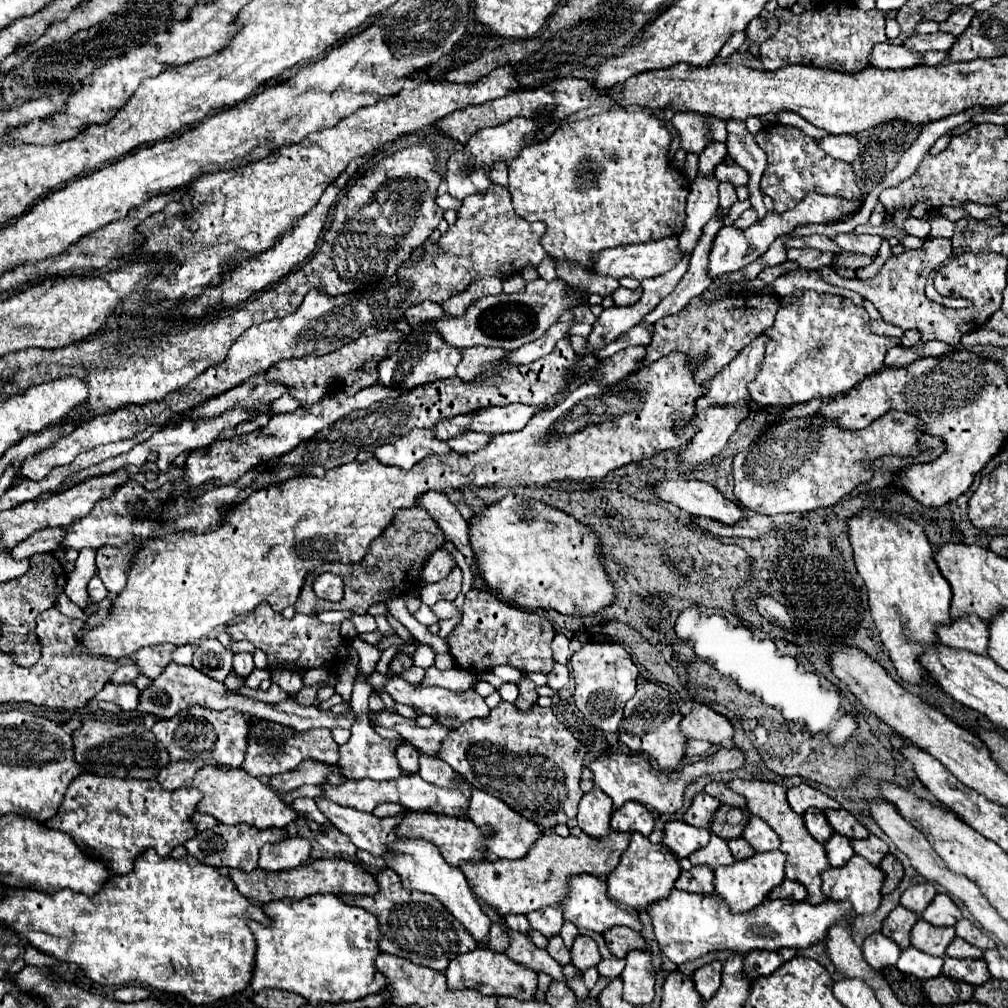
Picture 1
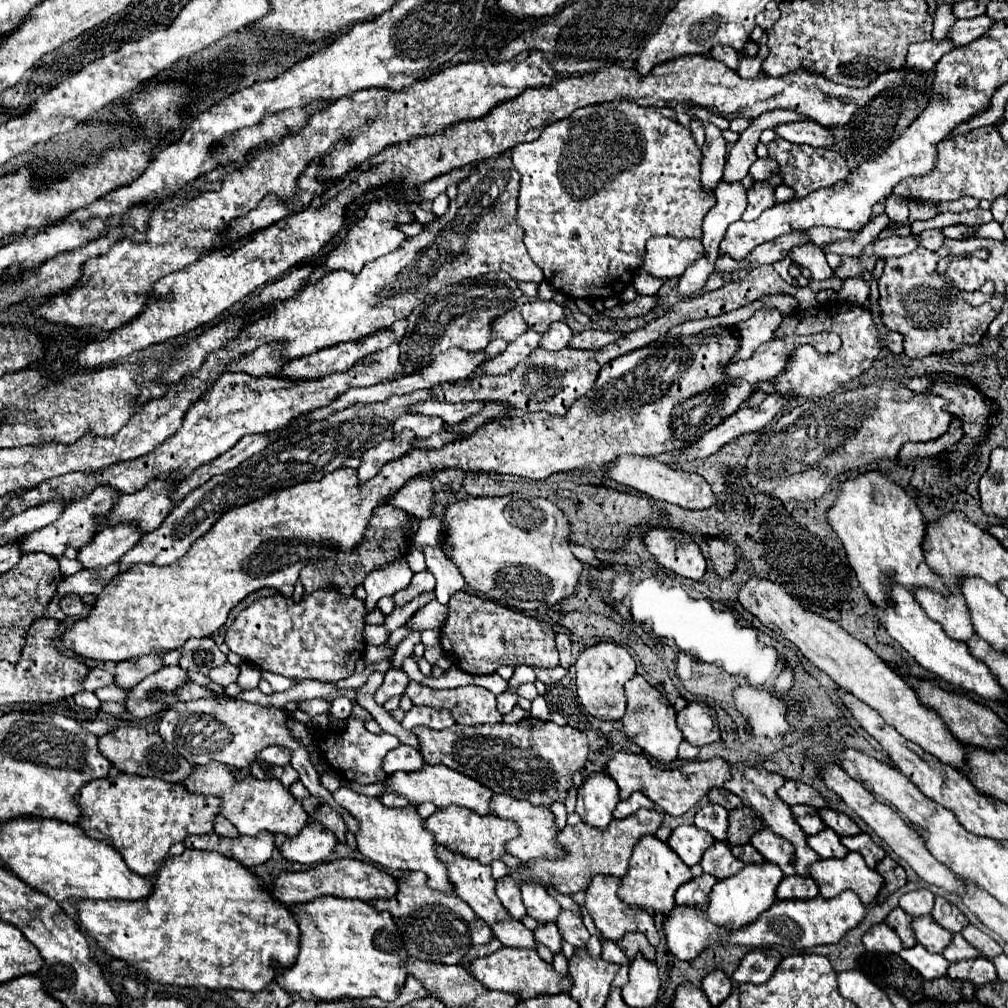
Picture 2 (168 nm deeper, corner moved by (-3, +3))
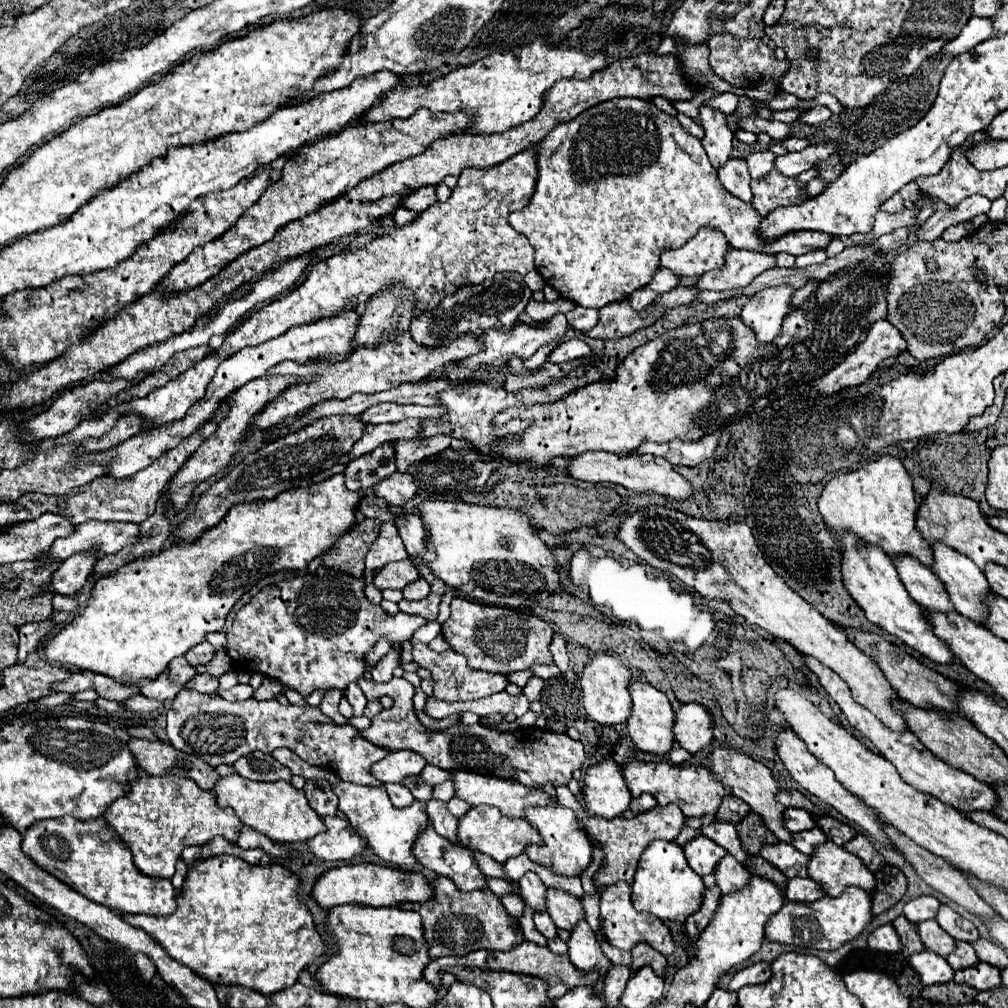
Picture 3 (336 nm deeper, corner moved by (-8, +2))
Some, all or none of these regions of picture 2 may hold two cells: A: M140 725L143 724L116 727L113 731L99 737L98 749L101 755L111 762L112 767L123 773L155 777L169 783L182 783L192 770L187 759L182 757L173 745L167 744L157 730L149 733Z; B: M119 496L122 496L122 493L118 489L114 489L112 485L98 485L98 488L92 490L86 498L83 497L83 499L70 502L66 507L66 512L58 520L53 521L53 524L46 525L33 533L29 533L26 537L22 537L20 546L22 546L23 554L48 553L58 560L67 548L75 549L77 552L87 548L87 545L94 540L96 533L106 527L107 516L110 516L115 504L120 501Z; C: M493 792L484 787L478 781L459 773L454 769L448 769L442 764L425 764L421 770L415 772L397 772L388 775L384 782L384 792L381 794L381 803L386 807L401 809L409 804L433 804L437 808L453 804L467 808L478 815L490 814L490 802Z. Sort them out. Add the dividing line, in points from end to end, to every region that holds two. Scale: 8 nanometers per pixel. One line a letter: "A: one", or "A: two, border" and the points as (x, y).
A: one
B: one
C: two, border (383, 793), (396, 792), (405, 797), (410, 803)

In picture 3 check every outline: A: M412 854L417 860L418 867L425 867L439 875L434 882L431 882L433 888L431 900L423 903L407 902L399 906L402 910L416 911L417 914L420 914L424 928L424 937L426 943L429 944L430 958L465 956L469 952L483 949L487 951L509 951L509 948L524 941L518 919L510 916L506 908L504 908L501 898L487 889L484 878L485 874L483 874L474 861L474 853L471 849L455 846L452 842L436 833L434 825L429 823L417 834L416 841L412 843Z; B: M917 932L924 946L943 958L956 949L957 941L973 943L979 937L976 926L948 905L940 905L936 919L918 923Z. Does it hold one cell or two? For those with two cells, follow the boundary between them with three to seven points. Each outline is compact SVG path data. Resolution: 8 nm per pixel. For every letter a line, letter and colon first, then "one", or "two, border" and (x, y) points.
A: two, border (439, 875), (446, 875), (464, 891), (486, 889)
B: two, border (936, 919), (946, 931), (957, 940)

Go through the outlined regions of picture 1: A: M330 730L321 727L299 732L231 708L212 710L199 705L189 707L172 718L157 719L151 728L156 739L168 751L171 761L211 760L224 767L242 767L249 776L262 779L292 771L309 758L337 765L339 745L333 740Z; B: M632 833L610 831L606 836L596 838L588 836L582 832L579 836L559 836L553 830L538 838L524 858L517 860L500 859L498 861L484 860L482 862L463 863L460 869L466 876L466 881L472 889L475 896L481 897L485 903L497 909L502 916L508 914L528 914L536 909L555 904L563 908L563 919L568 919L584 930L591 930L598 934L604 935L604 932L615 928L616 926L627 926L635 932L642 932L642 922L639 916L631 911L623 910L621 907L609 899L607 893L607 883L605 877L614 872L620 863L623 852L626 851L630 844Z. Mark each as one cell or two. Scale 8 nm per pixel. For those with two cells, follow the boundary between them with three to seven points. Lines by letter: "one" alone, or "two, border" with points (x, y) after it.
A: two, border (259, 721), (247, 733), (246, 750), (242, 766)
B: two, border (603, 878), (592, 873), (574, 875), (567, 882), (567, 893), (561, 904)

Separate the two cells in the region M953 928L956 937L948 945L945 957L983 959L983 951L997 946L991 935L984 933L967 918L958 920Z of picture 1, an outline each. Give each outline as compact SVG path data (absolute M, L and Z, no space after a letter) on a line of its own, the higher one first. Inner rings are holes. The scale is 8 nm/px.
M963 917L958 920L953 928L956 936L966 940L969 944L973 944L976 948L980 948L982 951L994 949L997 946L996 940L991 935L984 933L967 918Z
M956 936L952 939L950 945L948 945L945 957L983 959L983 951L980 948L976 948L973 944L969 944L959 936Z

